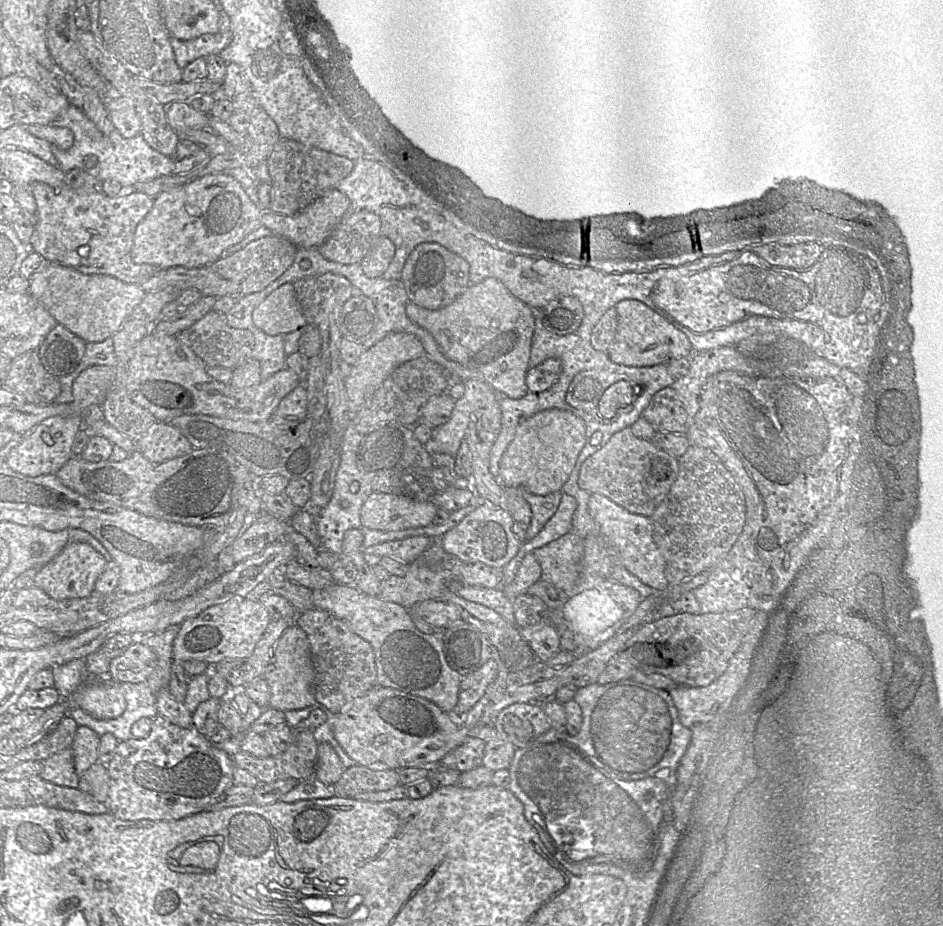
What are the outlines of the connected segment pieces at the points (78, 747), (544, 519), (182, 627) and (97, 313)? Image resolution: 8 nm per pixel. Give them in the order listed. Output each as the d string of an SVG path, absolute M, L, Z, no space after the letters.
M78 726L71 746L78 776L98 762L99 738L100 736L87 726Z
M562 491L550 493L545 496L523 492L524 499L530 505L532 519L527 530L526 539L533 539L557 512L562 499Z
M240 596L213 605L198 616L186 619L179 625L173 641L171 677L168 685L172 696L179 702L184 702L186 698L191 677L183 669L185 661L200 660L214 667L222 661L248 657L271 621L268 611L257 597Z
M46 263L29 278L29 293L53 316L58 324L88 342L101 342L112 337L146 292L136 284L125 283L113 276L82 274L58 263Z

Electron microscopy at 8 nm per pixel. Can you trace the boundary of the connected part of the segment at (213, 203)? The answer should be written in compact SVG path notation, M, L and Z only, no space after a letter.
M217 173L160 193L134 234L131 259L161 270L182 266L209 266L231 246L262 226L262 208L256 206L232 176Z

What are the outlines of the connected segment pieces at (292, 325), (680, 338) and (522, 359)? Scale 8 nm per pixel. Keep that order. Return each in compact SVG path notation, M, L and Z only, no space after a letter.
M292 283L272 292L253 311L252 319L258 329L270 336L285 335L307 325Z
M622 300L616 306L617 332L608 350L609 359L628 367L648 367L671 359L691 357L694 353L687 336L666 318L638 300Z
M490 277L470 285L444 308L428 310L410 302L406 312L414 324L432 335L447 359L478 373L500 396L518 400L529 393L526 376L535 330L534 312L497 279Z

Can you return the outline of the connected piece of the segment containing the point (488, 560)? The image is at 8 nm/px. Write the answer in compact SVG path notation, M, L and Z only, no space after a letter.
M488 503L478 506L441 539L446 553L466 563L483 563L497 569L503 569L516 556L522 544L513 532L510 513Z

